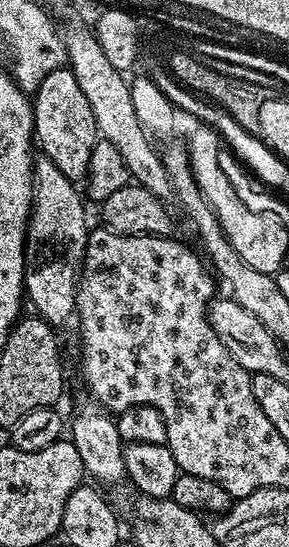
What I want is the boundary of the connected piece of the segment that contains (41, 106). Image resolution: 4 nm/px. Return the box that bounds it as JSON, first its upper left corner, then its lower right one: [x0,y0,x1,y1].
[33,66,100,181]

